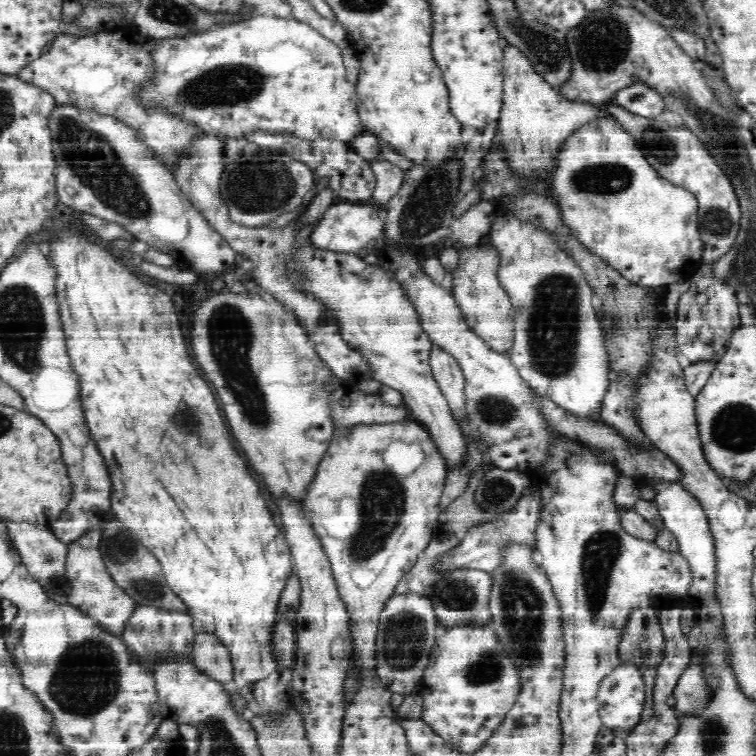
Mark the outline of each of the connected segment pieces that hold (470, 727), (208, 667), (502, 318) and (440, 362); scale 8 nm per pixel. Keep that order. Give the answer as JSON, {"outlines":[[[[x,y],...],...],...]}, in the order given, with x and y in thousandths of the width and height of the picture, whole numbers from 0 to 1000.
{"outlines":[[[[601,828],[585,832],[573,852],[566,881],[558,890],[557,951],[595,989],[614,997],[626,997],[636,991],[664,960],[671,942],[677,937],[688,915],[688,901],[672,877],[653,835],[647,829]]],[[[265,835],[257,849],[254,880],[275,894],[307,905],[310,881],[302,856],[282,837]]],[[[651,323],[630,324],[627,328],[608,327],[608,332],[614,343],[606,357],[606,370],[601,373],[601,394],[606,398],[619,431],[639,447],[648,460],[673,468],[681,450],[681,414],[676,397],[668,390],[656,368],[660,336]]],[[[574,452],[569,456],[566,476],[574,500],[590,522],[601,553],[606,556],[614,548],[614,496],[608,480],[593,462]]]]}

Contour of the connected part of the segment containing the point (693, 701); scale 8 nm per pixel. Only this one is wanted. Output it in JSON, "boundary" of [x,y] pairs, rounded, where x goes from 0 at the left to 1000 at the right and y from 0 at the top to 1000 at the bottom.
{"boundary":[[[913,878],[911,886],[899,894],[894,913],[890,915],[896,947],[925,938],[940,922],[938,913],[930,907],[925,889],[923,882]]]}

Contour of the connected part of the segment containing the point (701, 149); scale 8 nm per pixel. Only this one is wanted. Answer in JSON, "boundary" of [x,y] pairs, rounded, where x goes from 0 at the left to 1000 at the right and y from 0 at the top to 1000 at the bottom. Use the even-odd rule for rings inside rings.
{"boundary":[[[821,142],[810,148],[812,148],[810,156],[815,156],[817,167],[823,167],[823,171],[839,183],[844,197],[852,204],[862,222],[868,224],[872,233],[921,258],[925,267],[926,308],[933,320],[930,345],[952,344],[968,329],[979,310],[981,276],[967,235],[960,233],[959,225],[952,221],[952,216],[947,213],[940,198],[913,169],[905,165],[894,169],[886,167],[876,169],[873,164],[877,161],[873,156],[857,157]],[[817,146],[820,151],[815,151]]]}

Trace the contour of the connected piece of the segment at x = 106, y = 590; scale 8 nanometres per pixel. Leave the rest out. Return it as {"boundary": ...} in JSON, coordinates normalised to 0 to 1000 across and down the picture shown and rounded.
{"boundary":[[[130,692],[103,714],[97,714],[90,722],[90,753],[87,762],[91,765],[95,783],[90,787],[90,799],[124,817],[132,831],[151,841],[159,841],[169,815],[175,812],[181,799],[164,787],[161,780],[149,775],[144,766],[143,755],[135,743],[131,725],[138,712],[138,692]]]}

